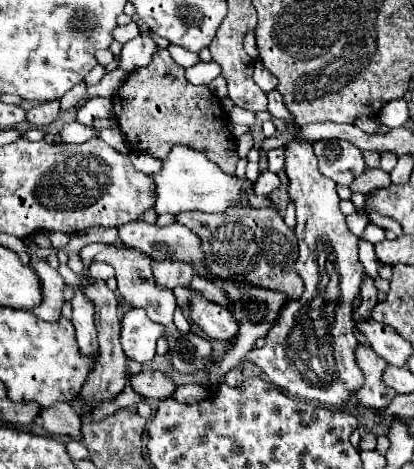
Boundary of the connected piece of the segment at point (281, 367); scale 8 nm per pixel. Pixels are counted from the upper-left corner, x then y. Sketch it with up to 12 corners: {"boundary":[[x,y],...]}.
{"boundary":[[308,140],[284,144],[304,294],[246,360],[348,406],[364,266]]}

